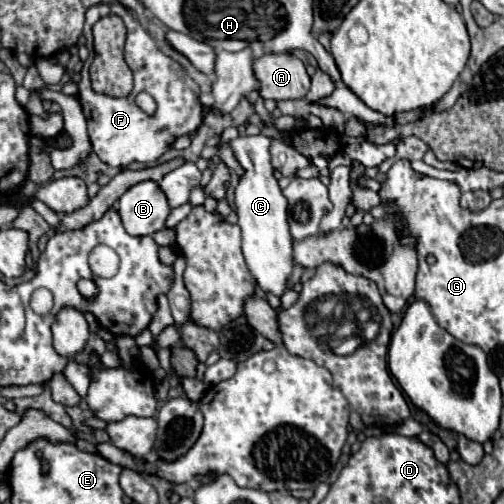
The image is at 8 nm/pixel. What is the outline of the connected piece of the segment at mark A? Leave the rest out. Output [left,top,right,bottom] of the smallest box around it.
[254,53,310,99]

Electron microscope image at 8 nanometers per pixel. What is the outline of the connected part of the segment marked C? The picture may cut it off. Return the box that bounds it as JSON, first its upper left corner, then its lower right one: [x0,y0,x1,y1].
[230,135,292,295]

